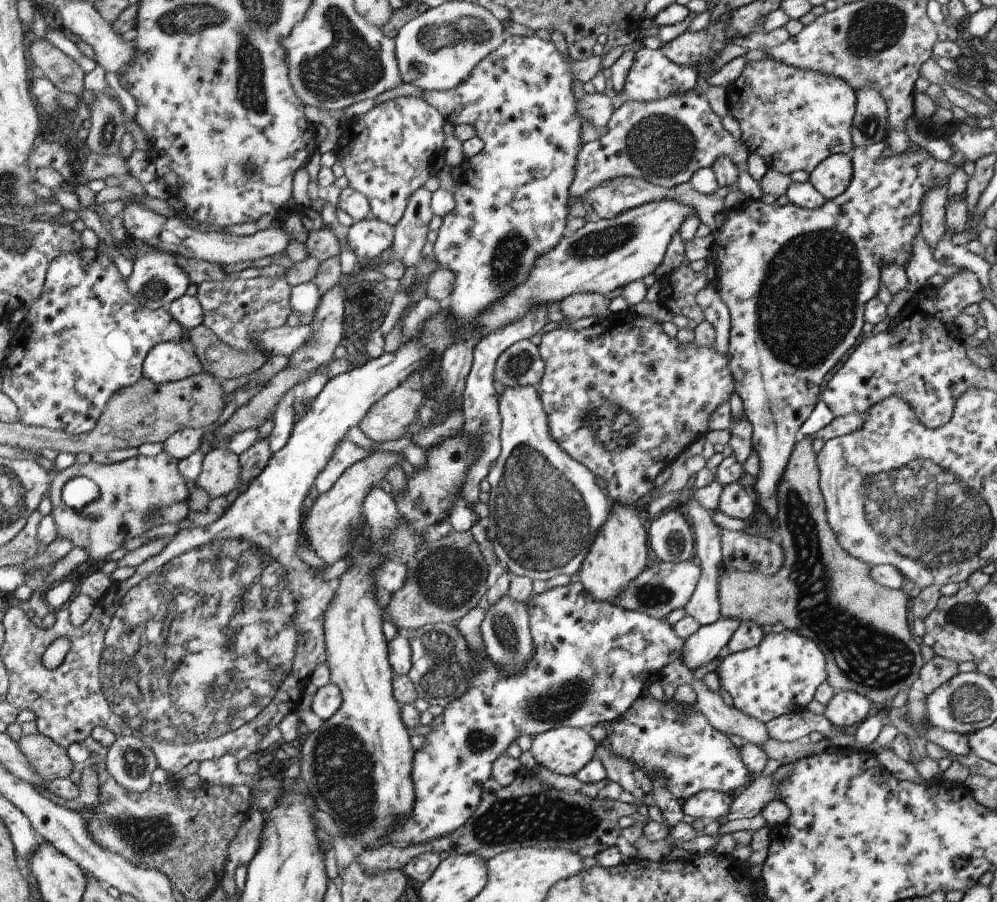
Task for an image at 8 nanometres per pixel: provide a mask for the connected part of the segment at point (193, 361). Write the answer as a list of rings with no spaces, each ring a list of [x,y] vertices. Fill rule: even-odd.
[[[161,342],[144,362],[144,378],[156,384],[171,383],[200,374],[204,368],[192,352],[186,352],[180,342]]]

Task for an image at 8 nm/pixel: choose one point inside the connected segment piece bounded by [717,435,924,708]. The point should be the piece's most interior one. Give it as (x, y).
(822, 592)

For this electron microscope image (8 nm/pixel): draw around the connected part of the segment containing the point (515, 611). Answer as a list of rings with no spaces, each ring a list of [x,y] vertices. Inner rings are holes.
[[[509,592],[489,606],[482,621],[481,635],[485,652],[492,661],[505,669],[506,673],[522,672],[526,661],[532,656],[533,644],[529,627],[529,612],[522,601],[514,600]]]

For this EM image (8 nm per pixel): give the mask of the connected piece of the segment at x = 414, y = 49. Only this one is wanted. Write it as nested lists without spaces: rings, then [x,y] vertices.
[[[448,1],[429,8],[404,24],[394,38],[403,82],[422,91],[457,87],[482,58],[500,48],[506,36],[502,20],[470,1]]]

